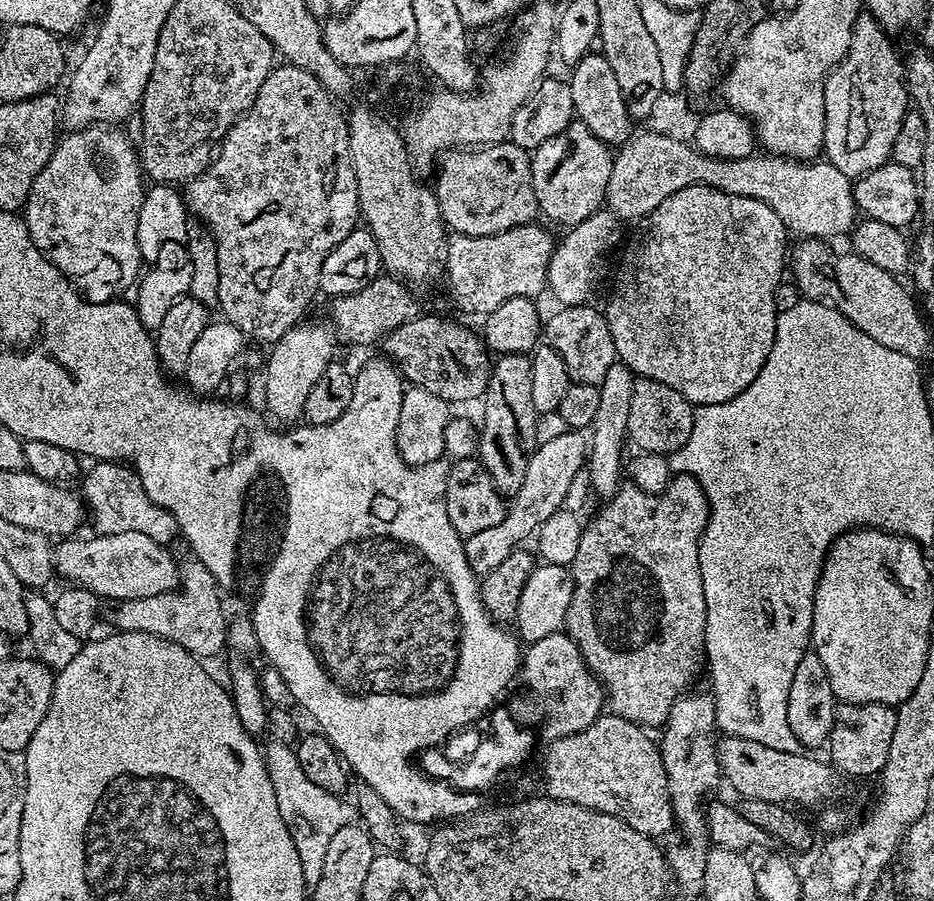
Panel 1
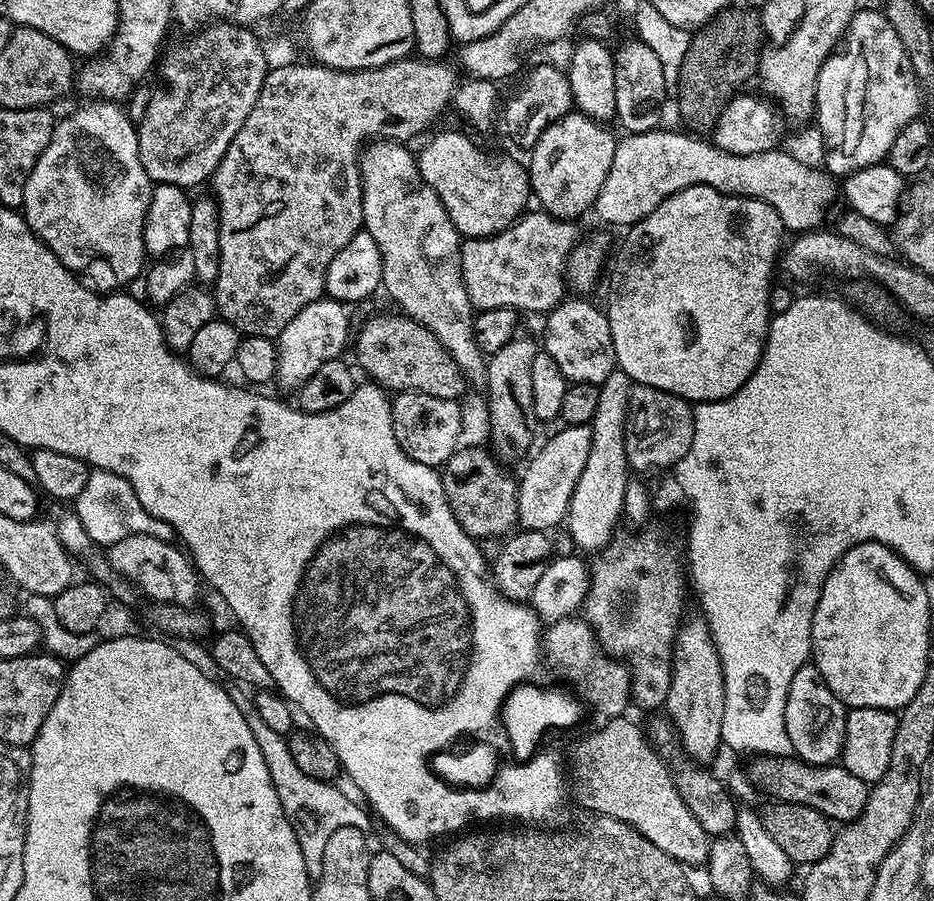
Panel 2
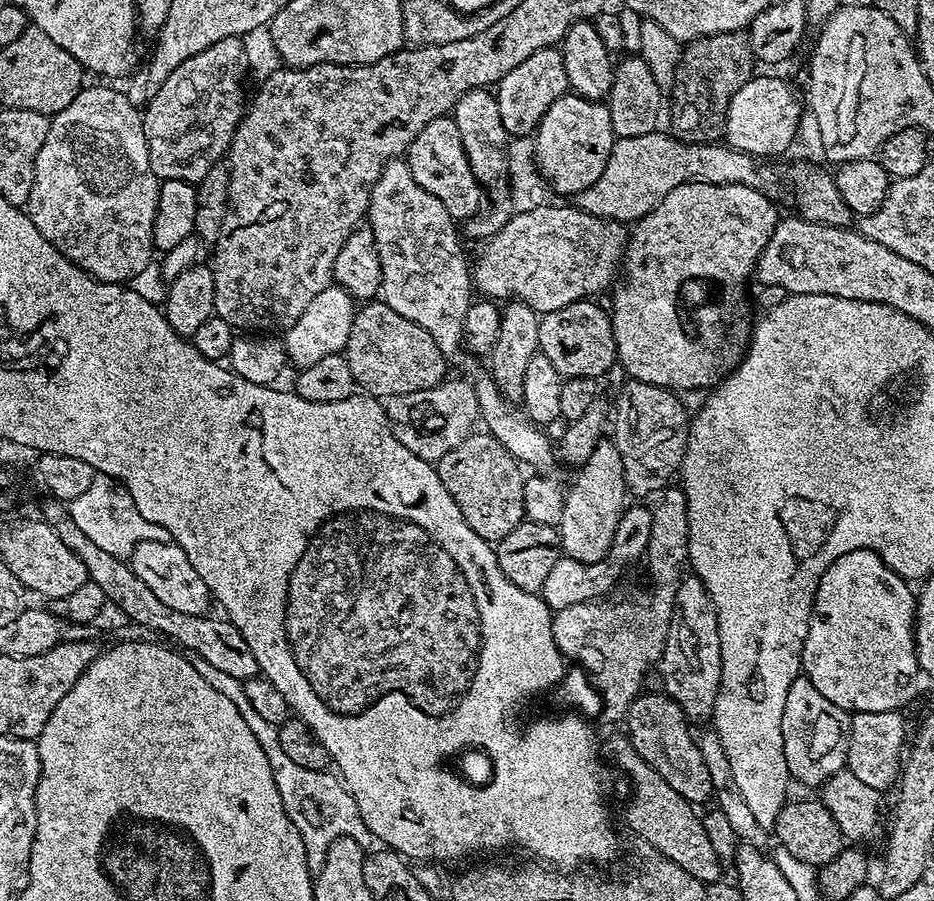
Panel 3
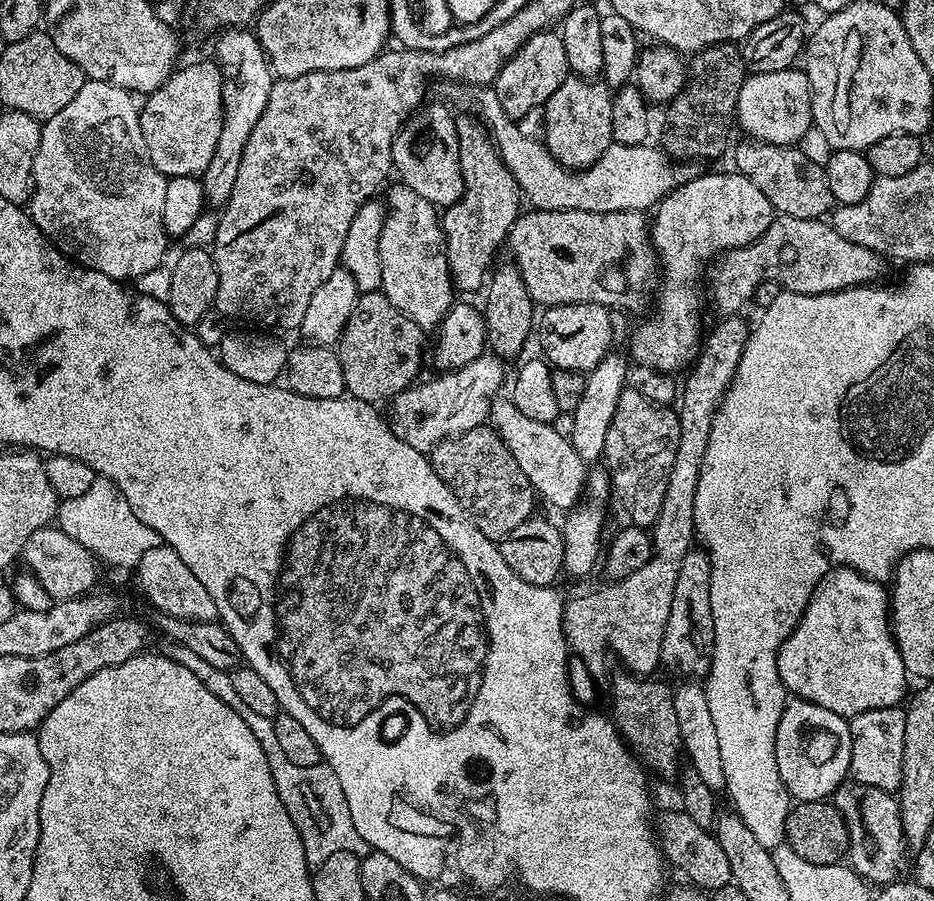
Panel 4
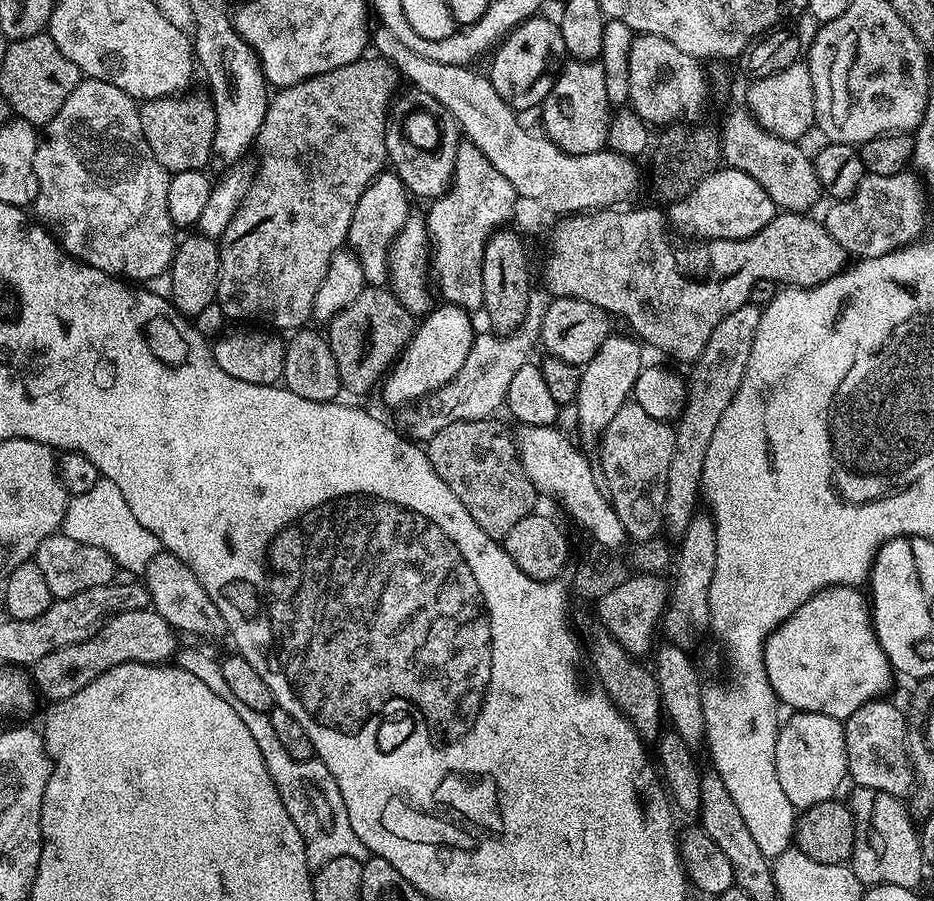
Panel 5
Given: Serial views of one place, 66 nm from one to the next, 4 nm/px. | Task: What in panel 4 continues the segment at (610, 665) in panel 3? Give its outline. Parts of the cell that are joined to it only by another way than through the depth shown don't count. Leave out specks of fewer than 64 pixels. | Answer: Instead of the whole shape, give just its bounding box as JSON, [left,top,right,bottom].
[564,314,750,678]

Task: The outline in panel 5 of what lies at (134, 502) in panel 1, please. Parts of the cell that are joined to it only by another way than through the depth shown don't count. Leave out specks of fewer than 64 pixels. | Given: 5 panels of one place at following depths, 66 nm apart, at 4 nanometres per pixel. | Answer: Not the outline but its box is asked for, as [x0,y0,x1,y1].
[62,478,162,576]

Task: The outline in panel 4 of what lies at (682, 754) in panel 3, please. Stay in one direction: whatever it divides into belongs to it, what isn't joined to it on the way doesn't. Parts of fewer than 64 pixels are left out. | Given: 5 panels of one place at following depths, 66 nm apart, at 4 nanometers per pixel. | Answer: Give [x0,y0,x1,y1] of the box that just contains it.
[610,670,682,776]

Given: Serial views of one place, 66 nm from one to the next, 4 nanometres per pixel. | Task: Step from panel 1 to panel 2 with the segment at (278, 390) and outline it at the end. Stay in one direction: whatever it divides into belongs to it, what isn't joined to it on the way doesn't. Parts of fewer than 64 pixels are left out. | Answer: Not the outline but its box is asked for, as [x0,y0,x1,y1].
[275,298,350,389]

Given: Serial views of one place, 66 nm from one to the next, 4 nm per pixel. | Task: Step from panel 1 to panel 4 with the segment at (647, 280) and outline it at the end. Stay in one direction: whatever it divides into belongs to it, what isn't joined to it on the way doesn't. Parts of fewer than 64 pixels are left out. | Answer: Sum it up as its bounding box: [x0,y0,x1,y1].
[630,170,774,373]

